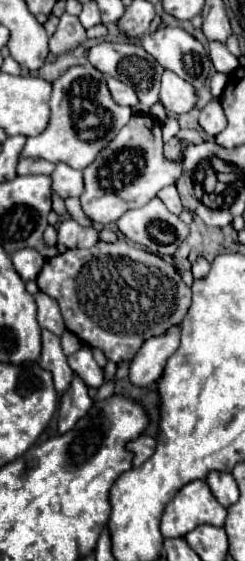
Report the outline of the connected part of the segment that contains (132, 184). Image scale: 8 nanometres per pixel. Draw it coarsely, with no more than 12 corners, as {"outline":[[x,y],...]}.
{"outline":[[134,114],[84,168],[84,214],[116,222],[176,184],[162,126]]}

